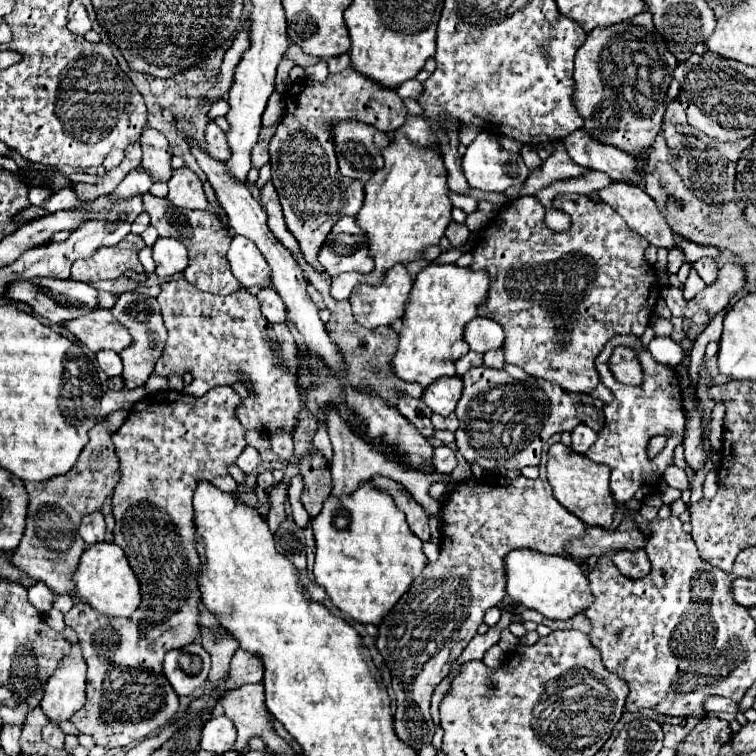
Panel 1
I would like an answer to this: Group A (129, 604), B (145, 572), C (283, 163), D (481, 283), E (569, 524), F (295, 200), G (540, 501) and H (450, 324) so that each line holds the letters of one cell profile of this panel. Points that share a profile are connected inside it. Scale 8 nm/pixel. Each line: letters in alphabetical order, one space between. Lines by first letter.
A
B
C F
D H
E G

